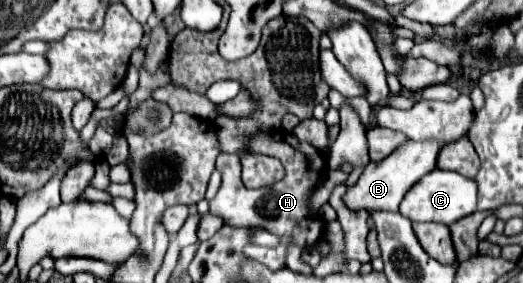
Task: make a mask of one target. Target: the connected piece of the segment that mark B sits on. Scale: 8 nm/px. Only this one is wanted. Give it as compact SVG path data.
M434 140L428 142L404 142L398 152L394 152L394 164L390 164L390 158L385 158L380 162L370 162L364 168L358 182L346 190L344 194L344 204L348 208L358 208L366 210L368 214L376 211L398 212L400 200L404 198L404 194L428 172L432 172L436 168L436 156L438 156L440 144Z

